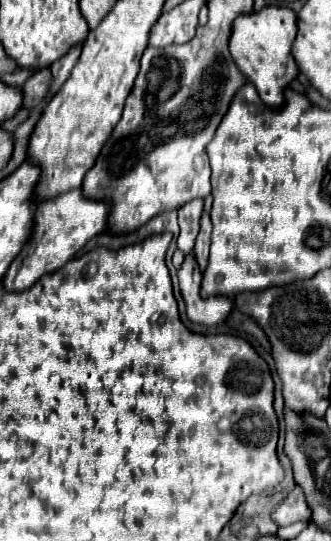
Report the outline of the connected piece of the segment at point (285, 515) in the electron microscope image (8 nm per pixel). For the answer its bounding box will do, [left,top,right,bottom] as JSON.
[271,487,311,525]

